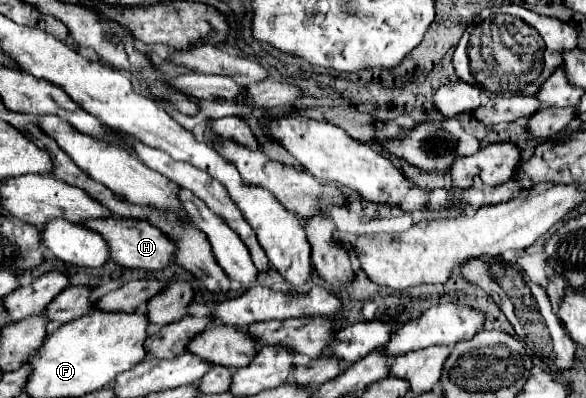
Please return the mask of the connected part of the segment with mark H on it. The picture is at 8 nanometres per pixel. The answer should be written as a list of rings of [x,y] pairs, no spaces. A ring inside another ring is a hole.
[[[113,218],[113,220],[89,220],[85,224],[87,228],[93,228],[95,232],[101,232],[105,240],[109,240],[111,248],[111,260],[115,260],[119,266],[125,268],[141,268],[141,270],[163,270],[169,264],[173,264],[175,244],[153,224],[147,220],[133,220],[133,218]],[[129,224],[135,224],[135,228],[125,228]]]

